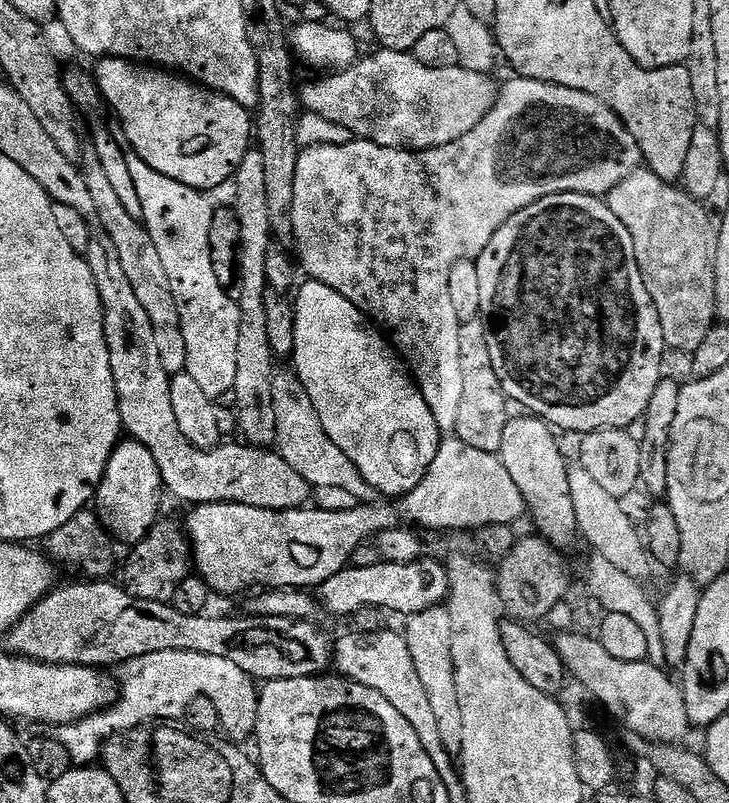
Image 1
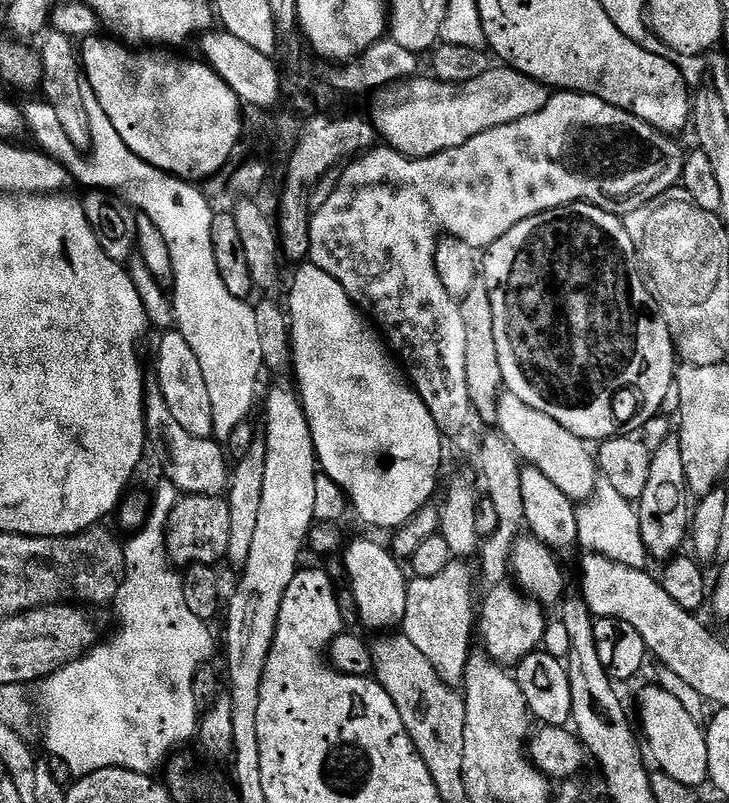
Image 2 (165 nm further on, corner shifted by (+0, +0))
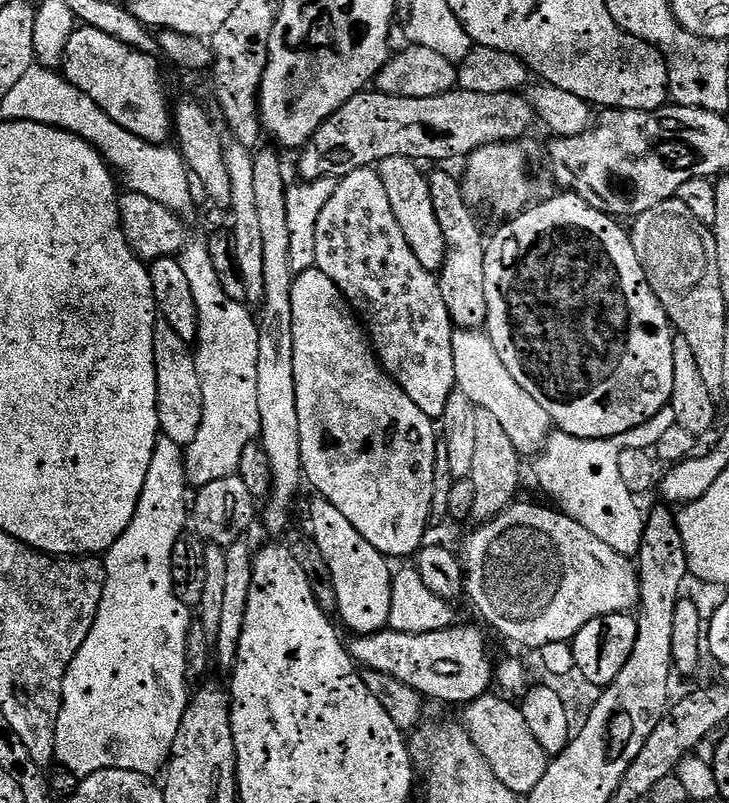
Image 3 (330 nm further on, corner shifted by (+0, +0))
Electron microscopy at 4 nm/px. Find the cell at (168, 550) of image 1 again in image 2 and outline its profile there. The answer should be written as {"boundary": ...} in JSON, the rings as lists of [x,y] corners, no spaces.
{"boundary":[[[206,494],[181,495],[172,510],[165,534],[168,559],[176,566],[194,564],[215,565],[228,555],[230,542],[230,506],[223,495]]]}

